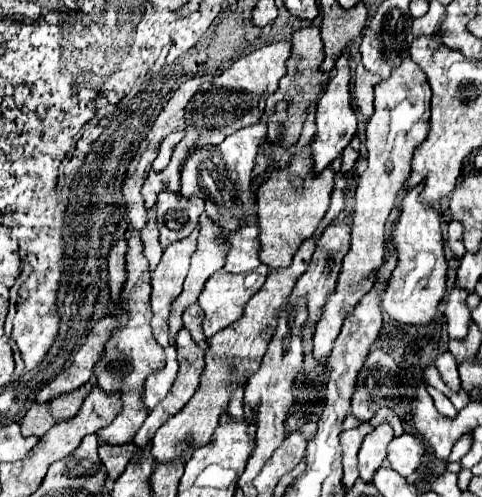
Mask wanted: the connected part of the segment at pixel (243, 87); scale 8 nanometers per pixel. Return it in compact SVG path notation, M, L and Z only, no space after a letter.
M281 40L273 42L267 46L261 46L259 50L253 50L239 60L235 60L227 70L223 70L219 76L215 76L213 82L203 84L201 90L189 100L189 106L185 106L185 138L175 146L171 162L165 170L153 172L147 176L143 184L143 198L145 198L145 208L151 210L155 204L159 192L167 190L173 194L181 194L181 164L185 164L185 158L195 148L209 146L209 144L219 144L223 142L229 134L233 134L237 128L245 128L251 124L257 124L263 114L265 100L277 90L277 82L281 74L285 74L285 60L289 58L291 52L291 42Z

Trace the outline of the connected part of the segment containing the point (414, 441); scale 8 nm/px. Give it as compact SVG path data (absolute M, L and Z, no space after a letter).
M401 434L389 442L387 462L395 472L407 478L417 470L423 454L425 454L425 446L421 438L411 436L411 434Z

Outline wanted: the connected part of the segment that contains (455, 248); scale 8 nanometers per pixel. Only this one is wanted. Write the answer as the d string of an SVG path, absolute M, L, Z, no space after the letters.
M451 222L449 224L449 234L447 234L447 244L453 252L455 258L461 258L465 254L465 248L463 248L463 226L459 222Z

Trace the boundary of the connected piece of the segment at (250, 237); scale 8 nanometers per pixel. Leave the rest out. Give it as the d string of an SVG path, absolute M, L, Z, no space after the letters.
M249 224L243 226L235 232L222 235L226 241L229 252L226 256L226 262L223 267L225 272L249 272L255 270L261 262L257 258L259 252L259 242L257 242L257 226Z

